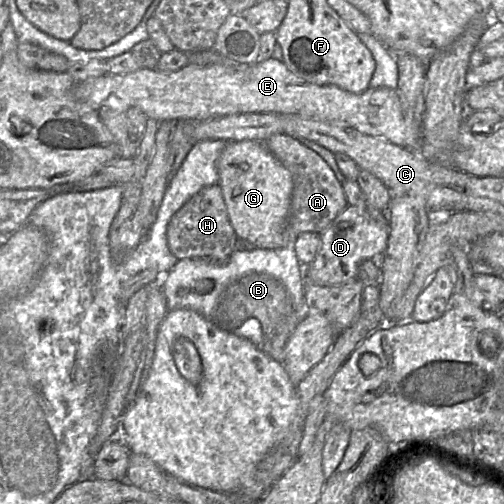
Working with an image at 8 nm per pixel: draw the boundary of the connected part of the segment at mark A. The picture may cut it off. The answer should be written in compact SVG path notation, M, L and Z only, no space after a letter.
M277 133L264 141L266 147L290 172L293 190L289 213L280 227L282 237L292 244L303 232L321 233L348 206L342 185L326 161L300 139Z

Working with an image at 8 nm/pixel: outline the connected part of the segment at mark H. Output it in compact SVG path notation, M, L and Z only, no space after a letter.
M219 184L202 188L172 216L167 226L168 247L181 260L201 258L223 264L238 248L239 241L230 223Z

